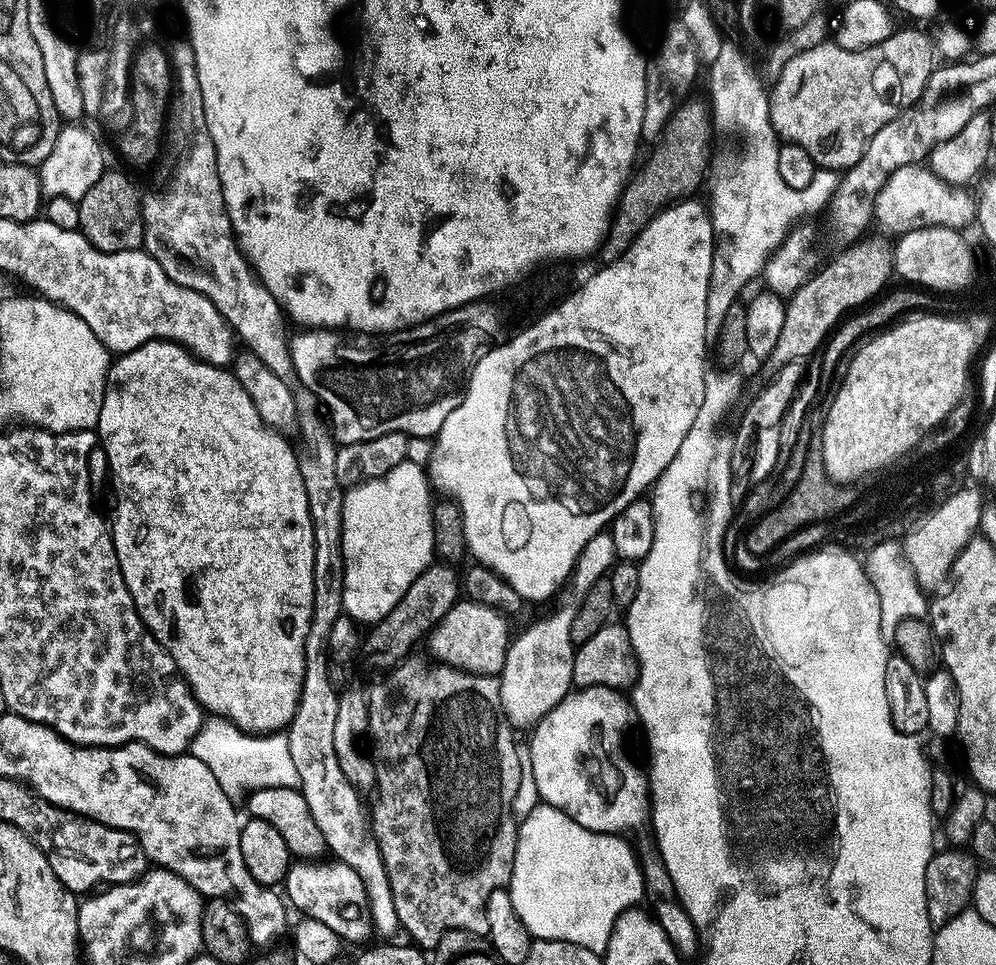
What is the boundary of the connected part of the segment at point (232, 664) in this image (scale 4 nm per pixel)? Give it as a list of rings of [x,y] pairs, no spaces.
[[[151,340],[117,355],[109,363],[102,414],[95,431],[112,471],[112,484],[116,487],[116,517],[110,520],[114,550],[126,590],[130,590],[130,598],[134,598],[144,627],[167,650],[170,658],[174,658],[176,668],[196,695],[196,701],[213,717],[230,720],[243,732],[253,734],[287,729],[302,694],[304,643],[314,606],[314,530],[306,502],[306,486],[300,473],[301,461],[296,460],[295,450],[284,441],[287,439],[281,433],[267,428],[262,422],[258,410],[254,410],[254,402],[250,402],[250,394],[242,390],[227,367],[198,360],[188,349],[171,340]]]

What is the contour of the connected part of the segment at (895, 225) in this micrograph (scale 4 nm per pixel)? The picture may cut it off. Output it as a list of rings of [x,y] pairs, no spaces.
[[[910,163],[894,170],[878,195],[878,203],[886,206],[886,214],[878,217],[895,234],[915,228],[955,228],[964,230],[976,218],[976,201],[973,193],[964,186],[951,186],[941,180],[923,163]]]

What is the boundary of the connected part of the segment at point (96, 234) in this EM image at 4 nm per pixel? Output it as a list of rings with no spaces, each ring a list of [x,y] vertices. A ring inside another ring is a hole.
[[[105,170],[98,182],[78,202],[79,231],[103,252],[134,252],[144,247],[142,192],[124,172]]]

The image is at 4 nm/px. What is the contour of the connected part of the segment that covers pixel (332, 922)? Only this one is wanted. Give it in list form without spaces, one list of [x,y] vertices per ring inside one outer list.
[[[300,858],[288,865],[288,875],[282,881],[287,903],[293,909],[296,907],[305,917],[325,923],[345,943],[362,942],[368,936],[371,937],[371,916],[361,878],[345,863],[337,860],[322,861],[316,858]]]

